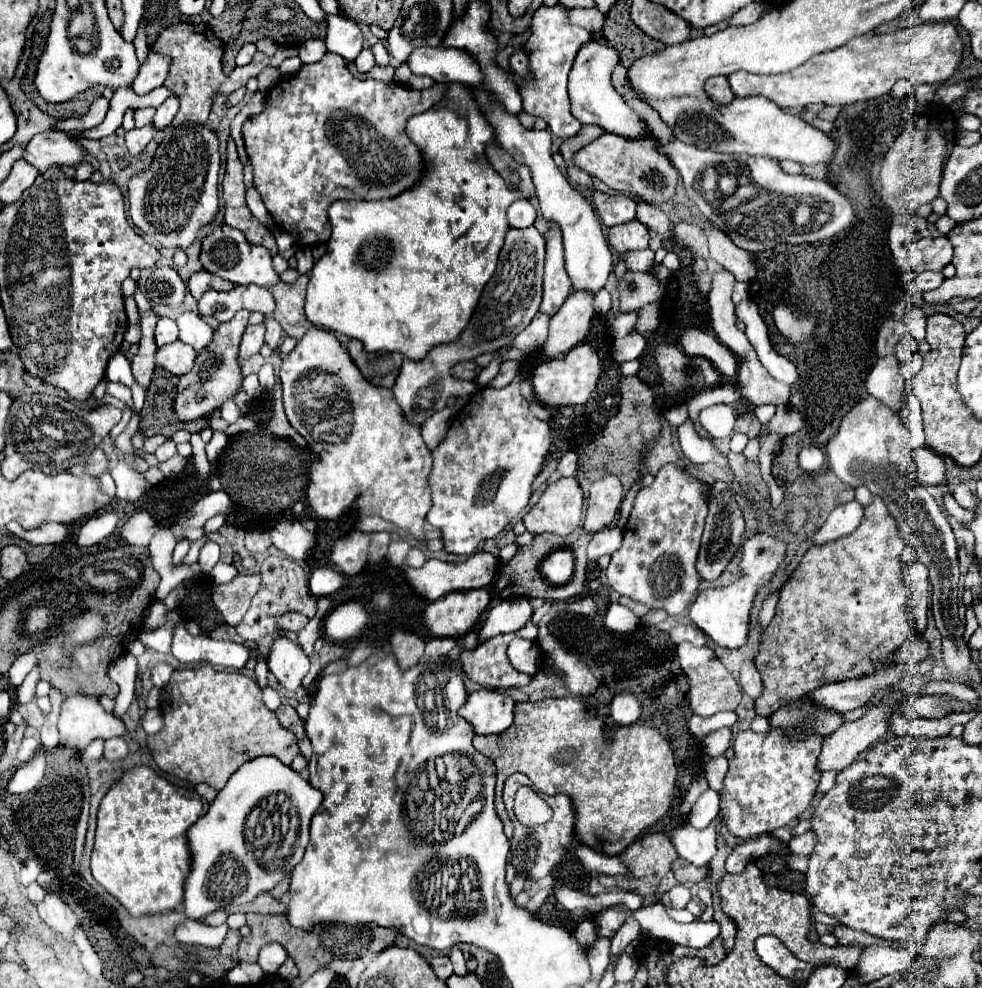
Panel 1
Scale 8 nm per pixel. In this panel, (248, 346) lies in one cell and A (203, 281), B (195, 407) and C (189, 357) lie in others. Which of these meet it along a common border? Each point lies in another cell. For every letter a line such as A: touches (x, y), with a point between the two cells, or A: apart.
A: apart
B: touches (239, 347)
C: apart

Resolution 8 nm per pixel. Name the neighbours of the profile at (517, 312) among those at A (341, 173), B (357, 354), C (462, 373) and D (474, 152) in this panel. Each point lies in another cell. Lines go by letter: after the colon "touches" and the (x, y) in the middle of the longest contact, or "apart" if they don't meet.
A: apart
B: touches (397, 373)
C: touches (457, 377)
D: touches (474, 310)

